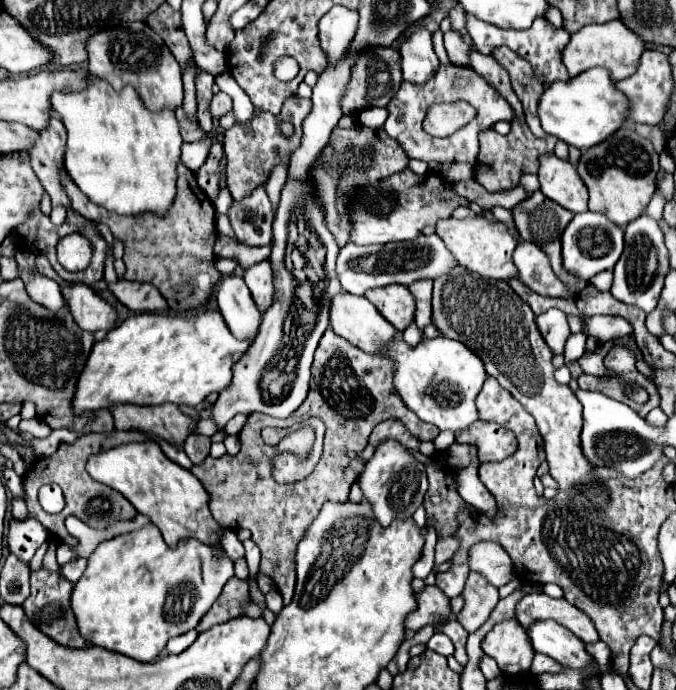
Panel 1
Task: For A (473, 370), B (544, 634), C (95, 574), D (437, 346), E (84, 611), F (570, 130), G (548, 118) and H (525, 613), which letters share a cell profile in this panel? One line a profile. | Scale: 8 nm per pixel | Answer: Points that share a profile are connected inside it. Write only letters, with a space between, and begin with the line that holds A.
A D
B
C E
F G
H

